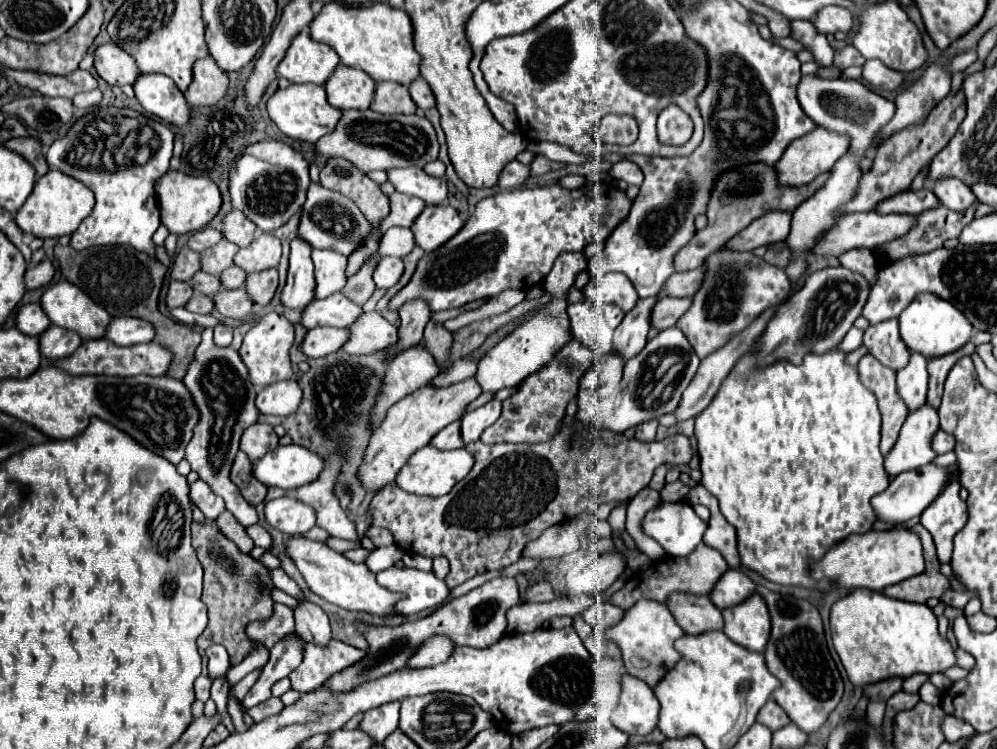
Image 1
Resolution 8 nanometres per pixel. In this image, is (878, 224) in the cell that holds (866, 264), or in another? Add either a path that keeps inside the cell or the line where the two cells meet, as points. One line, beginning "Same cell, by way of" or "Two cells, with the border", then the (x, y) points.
Two cells, with the border (838, 258), (844, 251), (849, 251), (855, 249), (856, 247), (867, 247), (868, 249), (873, 249), (874, 251), (876, 251)

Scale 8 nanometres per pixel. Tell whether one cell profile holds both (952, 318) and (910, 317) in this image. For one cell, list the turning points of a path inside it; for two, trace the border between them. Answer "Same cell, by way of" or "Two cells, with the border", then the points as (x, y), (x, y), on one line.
Same cell, by way of (931, 314)

